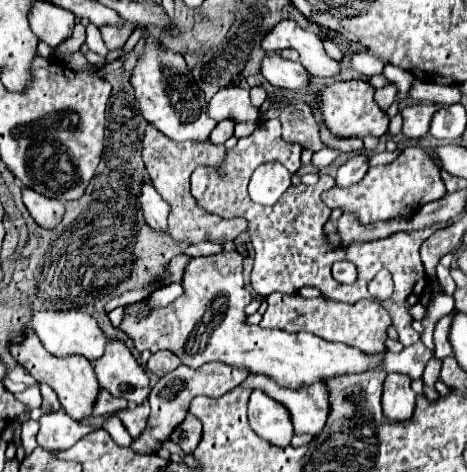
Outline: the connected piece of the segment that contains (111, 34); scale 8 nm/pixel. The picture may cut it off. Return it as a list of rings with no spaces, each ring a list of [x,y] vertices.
[[[126,21],[126,25],[124,25],[122,29],[100,27],[100,31],[102,31],[102,37],[104,37],[104,43],[108,45],[108,49],[110,49],[110,51],[114,51],[114,49],[122,47],[122,45],[128,41],[128,37],[130,37],[130,31],[132,31],[132,27],[136,27],[136,23],[132,23],[132,21]]]

